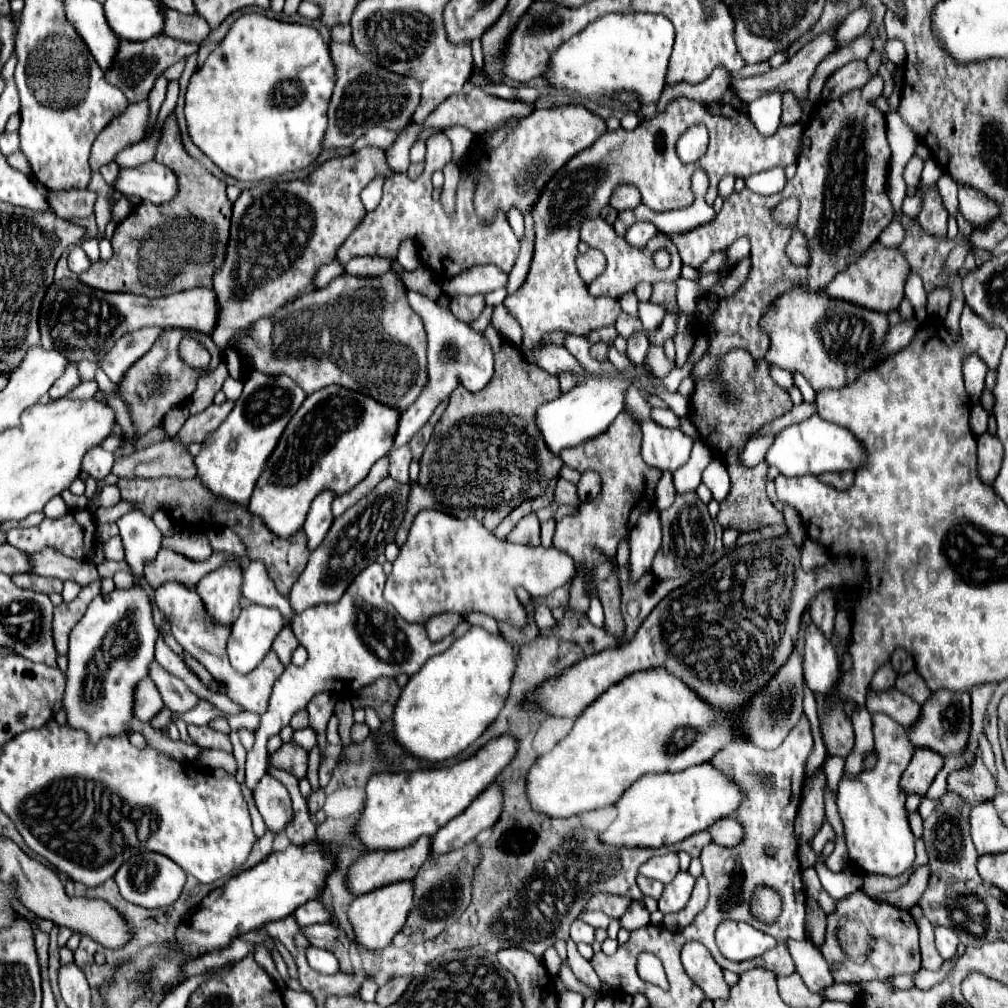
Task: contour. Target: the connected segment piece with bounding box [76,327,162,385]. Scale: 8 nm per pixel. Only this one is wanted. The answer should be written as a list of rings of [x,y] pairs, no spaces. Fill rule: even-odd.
[[[144,327],[132,333],[126,333],[124,337],[120,337],[116,341],[116,345],[106,353],[106,357],[100,363],[76,363],[78,367],[78,375],[82,381],[88,381],[94,377],[94,373],[88,373],[88,369],[96,371],[102,369],[116,385],[122,381],[124,373],[130,369],[132,363],[136,363],[136,359],[140,359],[142,355],[146,355],[150,351],[150,347],[156,341],[156,335],[160,335],[162,329],[158,327]]]

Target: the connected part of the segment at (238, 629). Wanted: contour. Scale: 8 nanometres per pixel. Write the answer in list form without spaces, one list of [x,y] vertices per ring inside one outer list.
[[[246,605],[242,609],[240,617],[234,621],[234,625],[232,625],[232,637],[228,641],[228,657],[230,657],[232,667],[238,673],[250,673],[252,669],[256,669],[260,665],[260,661],[264,659],[264,655],[270,651],[272,641],[284,629],[284,625],[286,625],[286,621],[284,621],[282,613],[276,607]]]

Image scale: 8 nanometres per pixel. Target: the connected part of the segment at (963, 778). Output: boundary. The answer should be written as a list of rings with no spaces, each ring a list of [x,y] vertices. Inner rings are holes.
[[[976,751],[976,757],[970,765],[950,773],[948,791],[960,793],[966,801],[970,801],[970,805],[976,801],[988,801],[996,795],[996,781],[992,783],[990,771],[982,763],[980,751]]]

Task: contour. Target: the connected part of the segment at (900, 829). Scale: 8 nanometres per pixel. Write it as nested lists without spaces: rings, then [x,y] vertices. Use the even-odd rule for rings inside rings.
[[[872,715],[874,749],[878,761],[872,769],[864,769],[856,777],[842,775],[838,783],[838,813],[844,823],[850,857],[864,873],[896,877],[908,871],[914,863],[914,835],[904,811],[906,797],[900,797],[900,777],[908,767],[916,747],[908,741],[908,733],[888,715]]]

